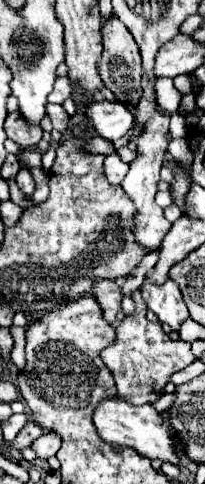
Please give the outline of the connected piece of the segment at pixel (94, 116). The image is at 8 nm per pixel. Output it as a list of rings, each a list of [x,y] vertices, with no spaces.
[[[115,100],[91,102],[85,114],[91,120],[93,128],[97,130],[97,134],[111,142],[125,136],[127,130],[133,126],[133,114]]]

